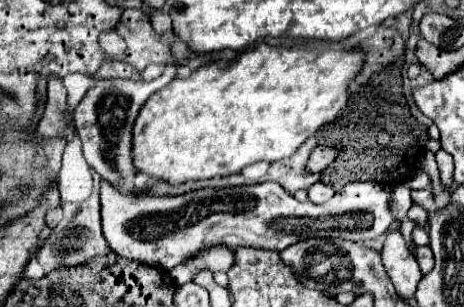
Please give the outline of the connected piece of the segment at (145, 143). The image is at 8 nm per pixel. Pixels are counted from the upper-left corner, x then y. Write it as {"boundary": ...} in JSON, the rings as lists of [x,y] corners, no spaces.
{"boundary":[[[260,43],[254,51],[242,53],[234,61],[220,61],[220,63],[210,63],[200,69],[196,69],[190,77],[186,79],[172,79],[170,85],[160,89],[158,93],[150,95],[146,105],[142,105],[138,113],[138,121],[134,121],[132,129],[132,149],[134,149],[134,167],[138,173],[146,173],[148,177],[166,181],[168,185],[182,185],[186,181],[200,181],[200,179],[210,179],[210,177],[222,177],[222,175],[232,175],[240,173],[244,167],[256,163],[256,161],[278,161],[290,157],[310,135],[314,135],[322,125],[330,123],[336,119],[336,115],[346,107],[348,103],[348,91],[346,85],[354,79],[354,75],[362,69],[362,57],[364,53],[360,49],[346,49],[342,43],[314,43],[314,45],[304,45],[304,47],[270,47],[266,43]]]}

